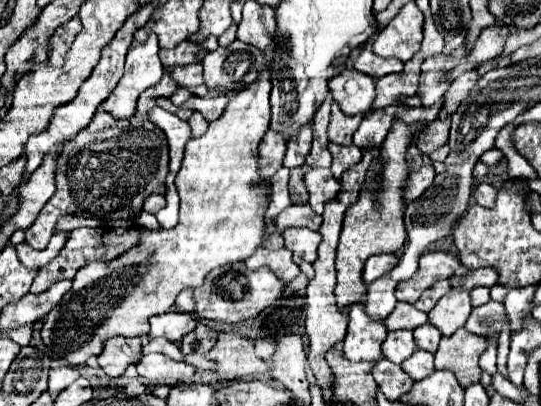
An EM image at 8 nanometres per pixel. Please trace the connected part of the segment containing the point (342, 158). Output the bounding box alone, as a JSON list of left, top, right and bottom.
[329,144,363,180]

